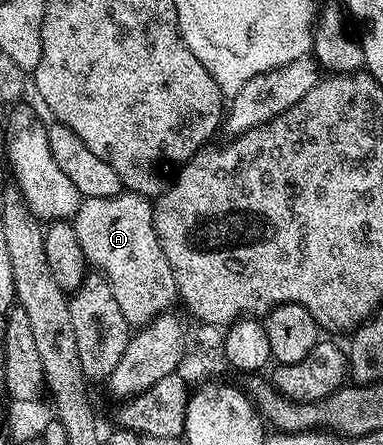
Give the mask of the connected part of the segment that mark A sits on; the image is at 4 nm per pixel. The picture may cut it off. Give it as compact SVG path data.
M121 192L105 198L86 198L81 201L74 215L74 225L78 232L78 244L82 244L82 252L89 263L92 262L97 271L107 278L114 292L114 300L118 300L118 308L122 308L122 316L126 316L129 327L139 328L151 322L159 314L165 313L173 301L177 301L176 281L170 268L170 260L166 260L166 252L162 252L162 244L156 235L152 223L153 203L142 194Z

